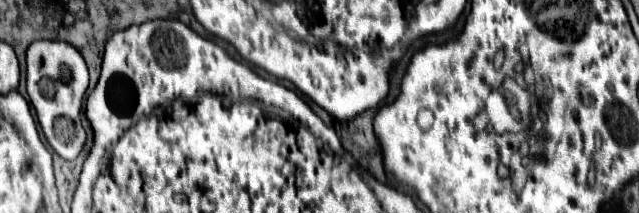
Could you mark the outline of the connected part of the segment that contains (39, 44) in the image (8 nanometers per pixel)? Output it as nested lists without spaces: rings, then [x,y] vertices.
[[[37,40],[27,50],[27,94],[37,112],[49,146],[65,160],[77,158],[85,144],[85,130],[71,118],[81,118],[81,100],[89,86],[89,72],[83,56],[67,42]]]

